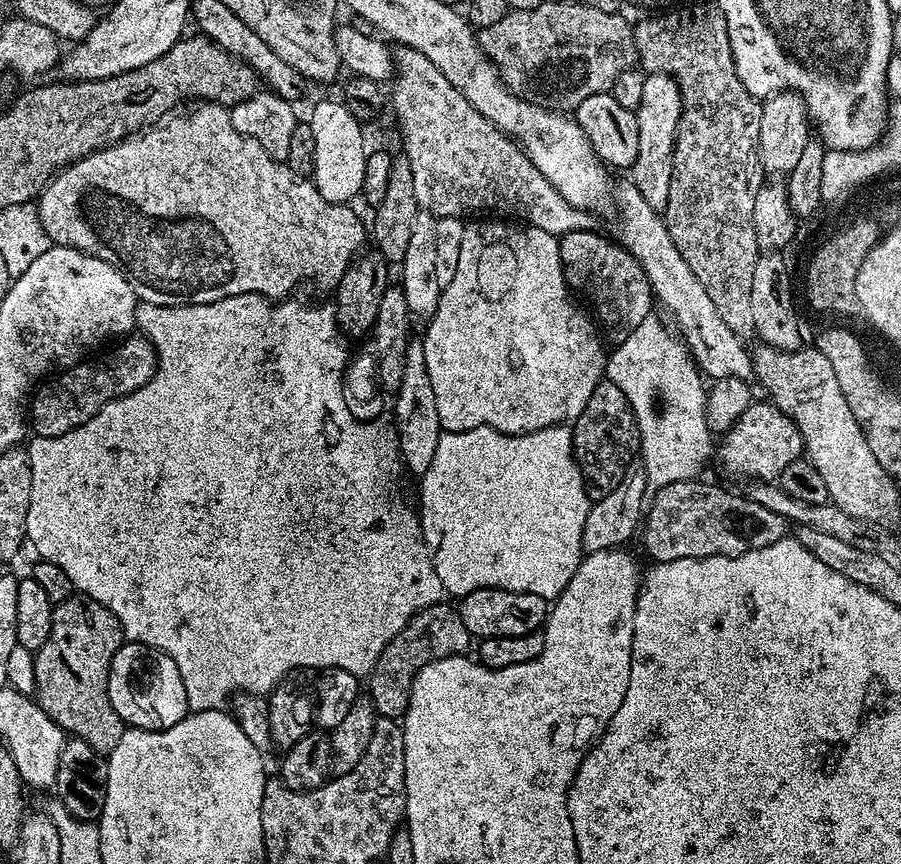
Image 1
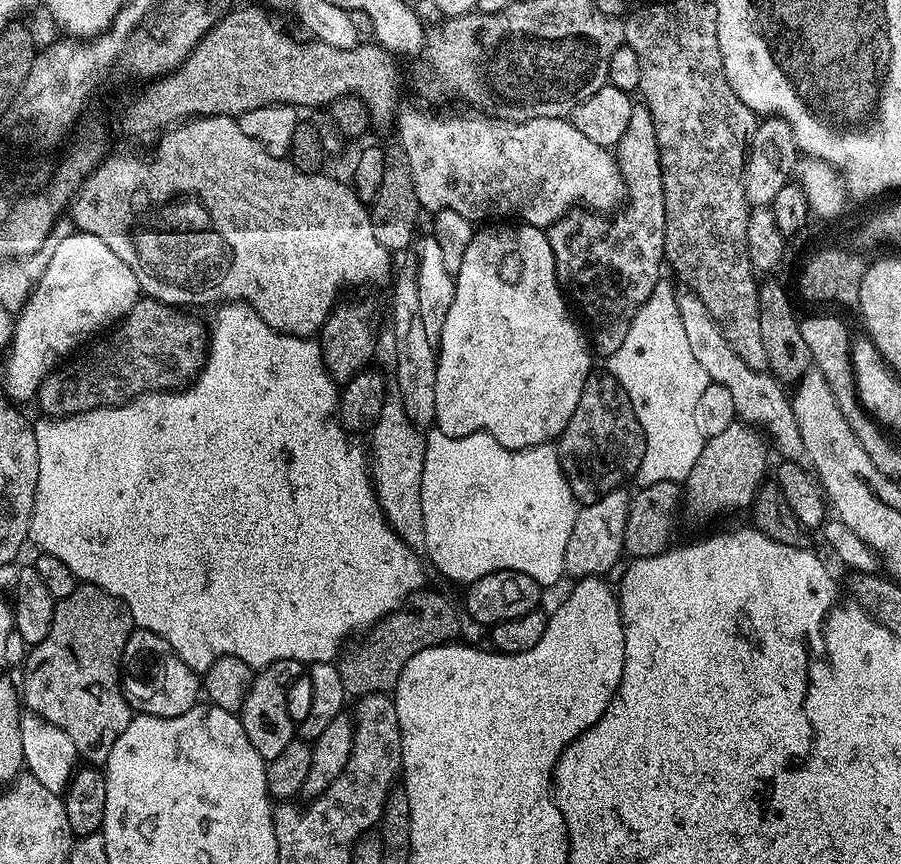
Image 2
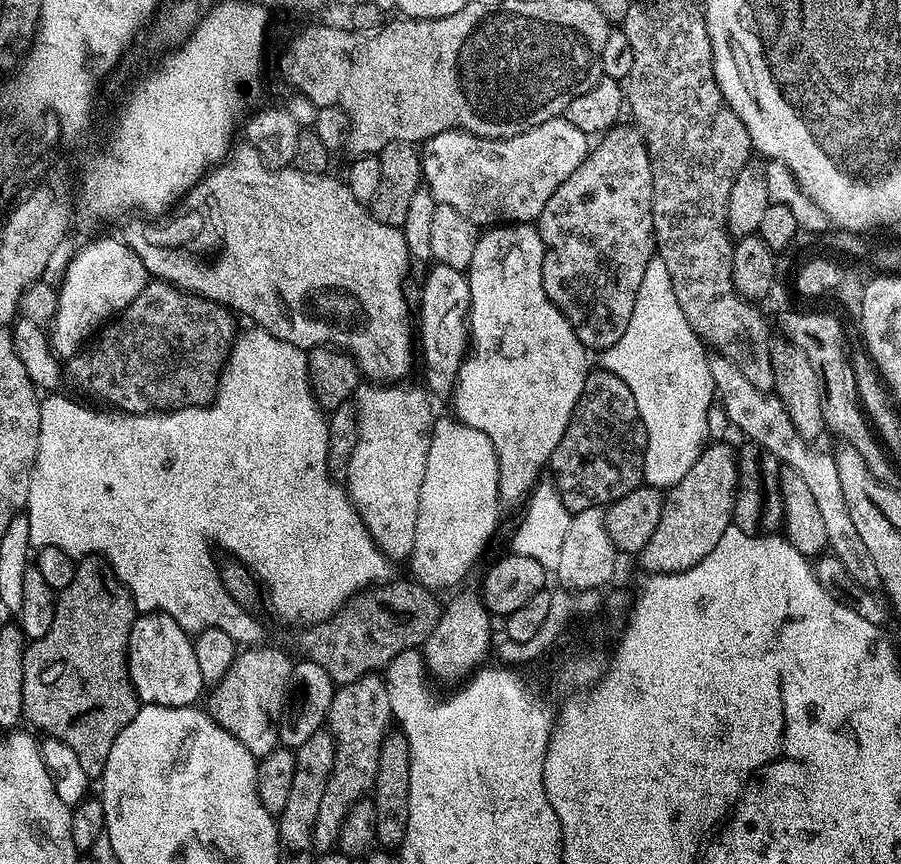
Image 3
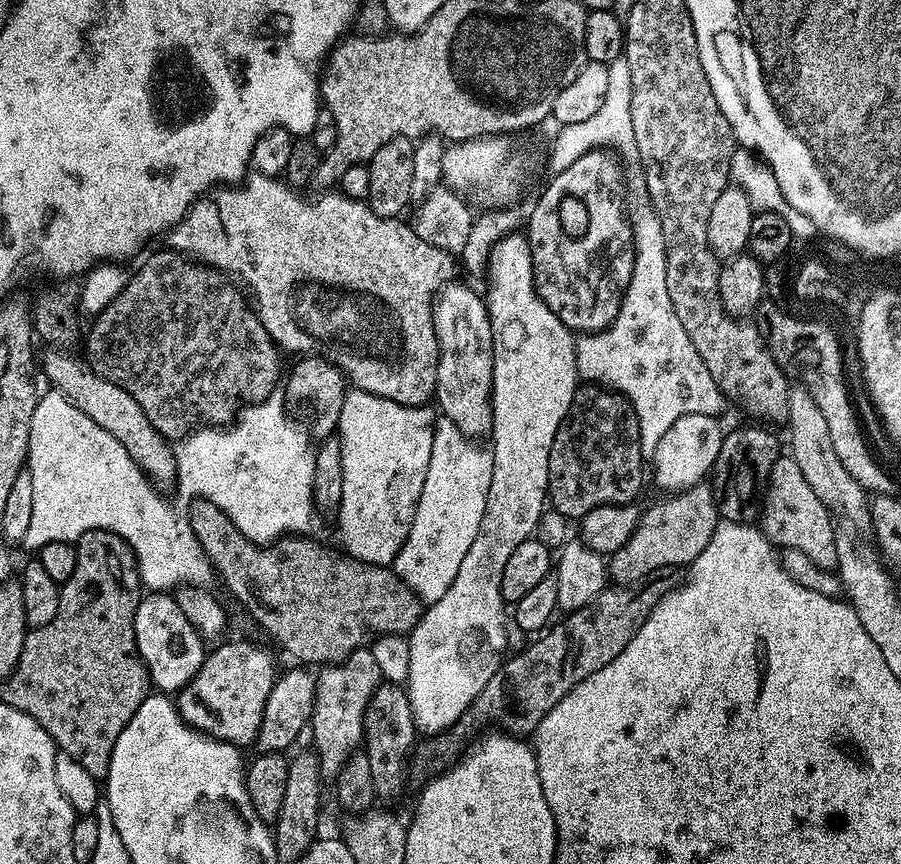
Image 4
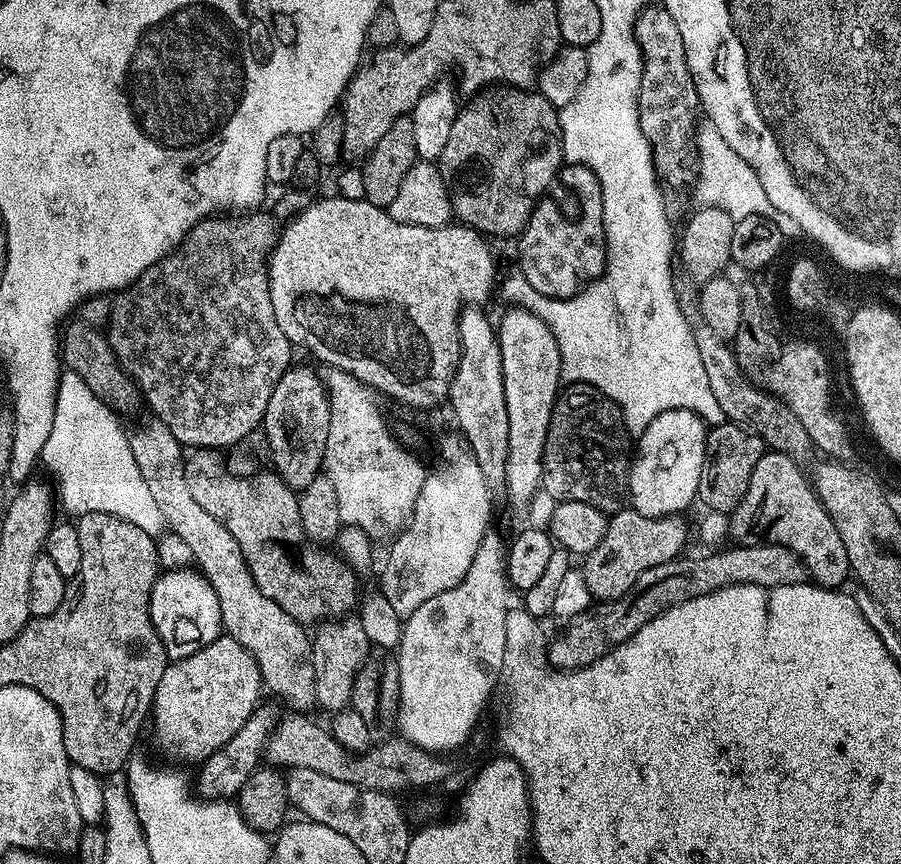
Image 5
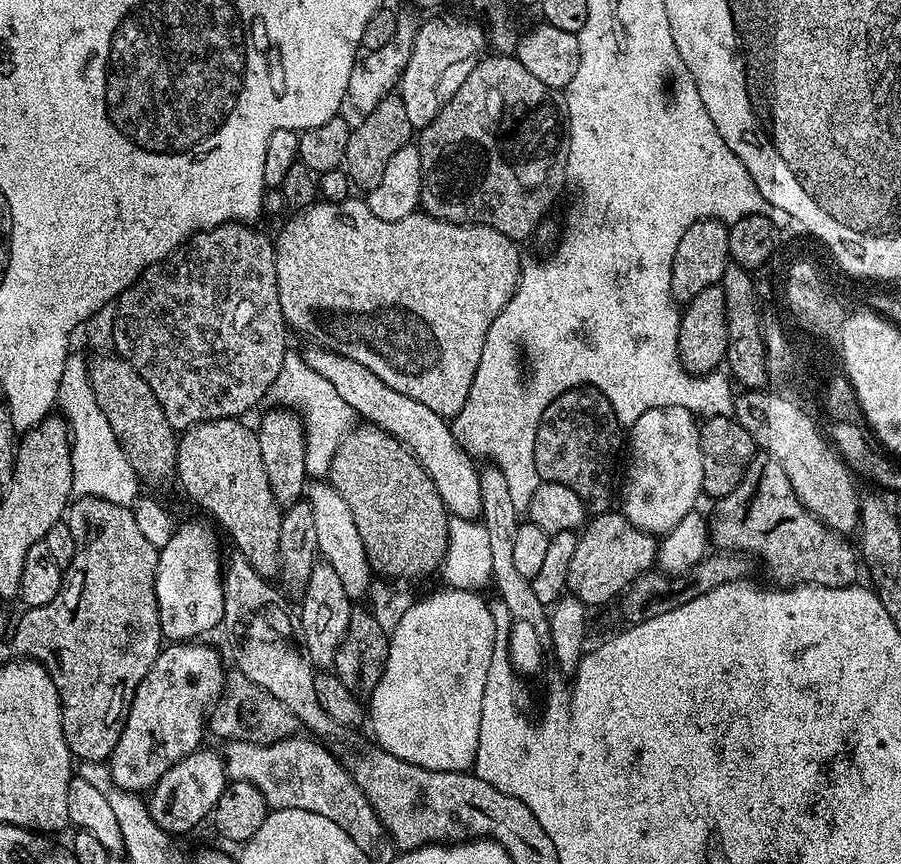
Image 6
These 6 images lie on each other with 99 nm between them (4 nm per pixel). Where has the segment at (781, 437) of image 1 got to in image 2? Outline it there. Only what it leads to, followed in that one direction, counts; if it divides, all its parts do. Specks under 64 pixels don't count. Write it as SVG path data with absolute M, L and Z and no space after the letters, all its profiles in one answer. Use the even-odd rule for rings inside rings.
M743 422L726 426L726 430L705 440L702 454L698 454L698 462L694 462L694 470L690 470L682 488L686 508L696 516L720 516L735 508L751 509L756 491L766 479L768 452L765 437L753 425Z

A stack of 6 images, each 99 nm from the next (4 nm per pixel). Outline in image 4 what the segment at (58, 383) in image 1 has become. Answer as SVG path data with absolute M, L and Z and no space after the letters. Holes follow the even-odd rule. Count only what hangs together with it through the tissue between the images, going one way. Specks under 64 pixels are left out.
M175 250L167 251L150 257L148 264L142 265L136 273L133 271L128 279L128 285L120 291L118 298L110 306L103 308L93 319L96 321L92 324L92 333L89 336L87 333L86 336L86 344L88 340L86 360L93 372L97 372L102 378L106 378L118 386L122 386L122 390L126 390L126 394L130 394L134 398L134 402L138 402L138 406L142 406L146 410L146 416L150 418L152 425L164 436L168 437L169 441L179 442L189 432L194 432L201 426L227 426L236 419L238 413L245 406L260 404L273 395L282 380L282 368L280 372L282 352L270 338L266 326L260 321L255 307L246 299L245 293L243 291L240 293L235 288L237 285L225 273L215 268L209 268L199 262L193 262L189 257Z

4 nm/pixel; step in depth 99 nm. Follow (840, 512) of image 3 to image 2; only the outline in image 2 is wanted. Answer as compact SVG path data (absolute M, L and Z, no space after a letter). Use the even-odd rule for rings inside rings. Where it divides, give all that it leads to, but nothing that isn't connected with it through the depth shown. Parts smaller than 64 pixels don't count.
M686 294L679 301L679 314L682 326L685 327L686 338L689 340L690 351L702 370L706 371L709 381L726 386L726 390L730 390L737 417L743 423L759 429L770 441L771 447L781 452L784 460L803 461L805 455L802 434L798 431L798 418L794 418L792 402L785 385L768 372L750 370L750 366L746 366L746 362L742 362L742 358L738 358L734 350L730 350L730 342L726 342L722 330L716 325L714 318L710 318L709 311L699 299Z

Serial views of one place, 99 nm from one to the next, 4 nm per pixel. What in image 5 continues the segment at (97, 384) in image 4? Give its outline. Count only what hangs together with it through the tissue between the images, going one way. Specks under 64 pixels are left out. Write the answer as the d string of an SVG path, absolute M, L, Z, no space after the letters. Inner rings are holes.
M145 414L137 422L136 429L127 433L127 437L138 474L142 474L142 482L146 482L150 498L154 498L154 506L158 506L163 527L186 544L195 567L210 582L218 598L223 631L233 636L254 658L267 691L269 688L274 695L293 704L296 707L293 709L307 709L304 707L316 699L309 633L276 602L258 590L252 575L248 573L238 542L234 542L230 532L212 514L206 514L206 510L194 502L184 474L186 452L171 430L158 417Z

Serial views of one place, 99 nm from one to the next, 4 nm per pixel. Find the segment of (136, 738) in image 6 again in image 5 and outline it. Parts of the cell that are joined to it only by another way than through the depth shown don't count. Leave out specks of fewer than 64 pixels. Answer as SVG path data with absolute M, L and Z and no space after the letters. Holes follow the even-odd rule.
M222 634L194 654L166 664L154 680L156 693L152 696L152 732L156 735L157 742L172 756L203 758L216 752L221 745L240 733L242 726L261 703L262 681L258 666L233 636Z

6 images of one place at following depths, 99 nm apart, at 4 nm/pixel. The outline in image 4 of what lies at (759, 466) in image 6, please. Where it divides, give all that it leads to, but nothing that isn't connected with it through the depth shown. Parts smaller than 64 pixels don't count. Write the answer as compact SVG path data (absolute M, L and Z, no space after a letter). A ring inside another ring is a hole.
M780 455L774 462L774 470L770 474L767 489L762 497L758 527L764 537L773 546L801 551L818 567L832 570L835 569L838 558L838 550L834 548L836 531L832 520L833 513L820 501L818 494L810 490L810 482L806 482L798 462L794 462L791 455Z

